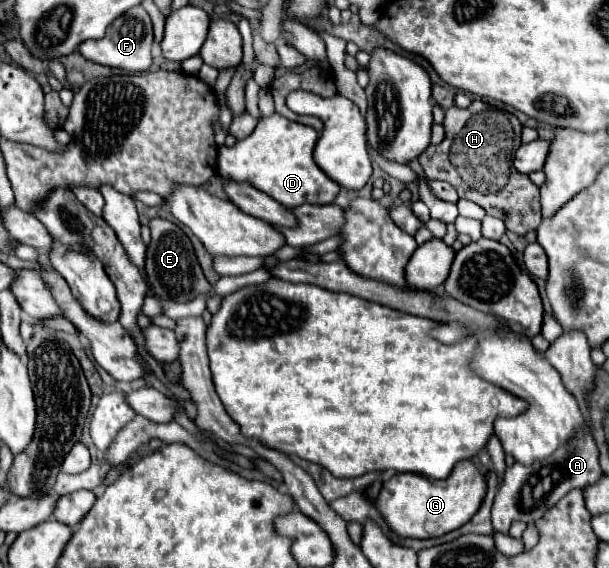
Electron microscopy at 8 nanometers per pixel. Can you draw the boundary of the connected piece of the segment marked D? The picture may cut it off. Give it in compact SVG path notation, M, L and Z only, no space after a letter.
M280 114L258 120L254 132L234 146L218 148L218 174L222 178L234 178L234 182L250 182L260 192L272 196L286 208L302 204L332 204L340 186L330 180L314 162L312 152L318 134L314 128L290 122Z

